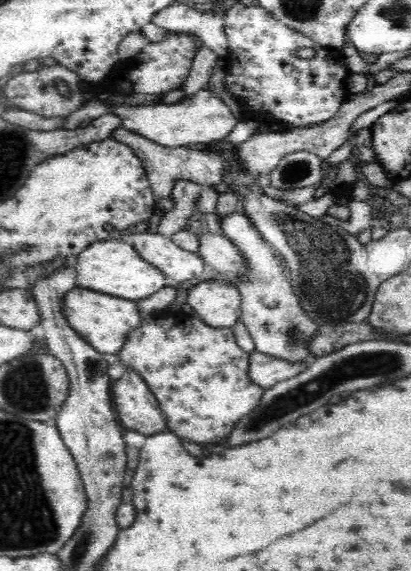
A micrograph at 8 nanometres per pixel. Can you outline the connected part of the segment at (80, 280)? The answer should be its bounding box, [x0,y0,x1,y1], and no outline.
[77,239,167,301]

